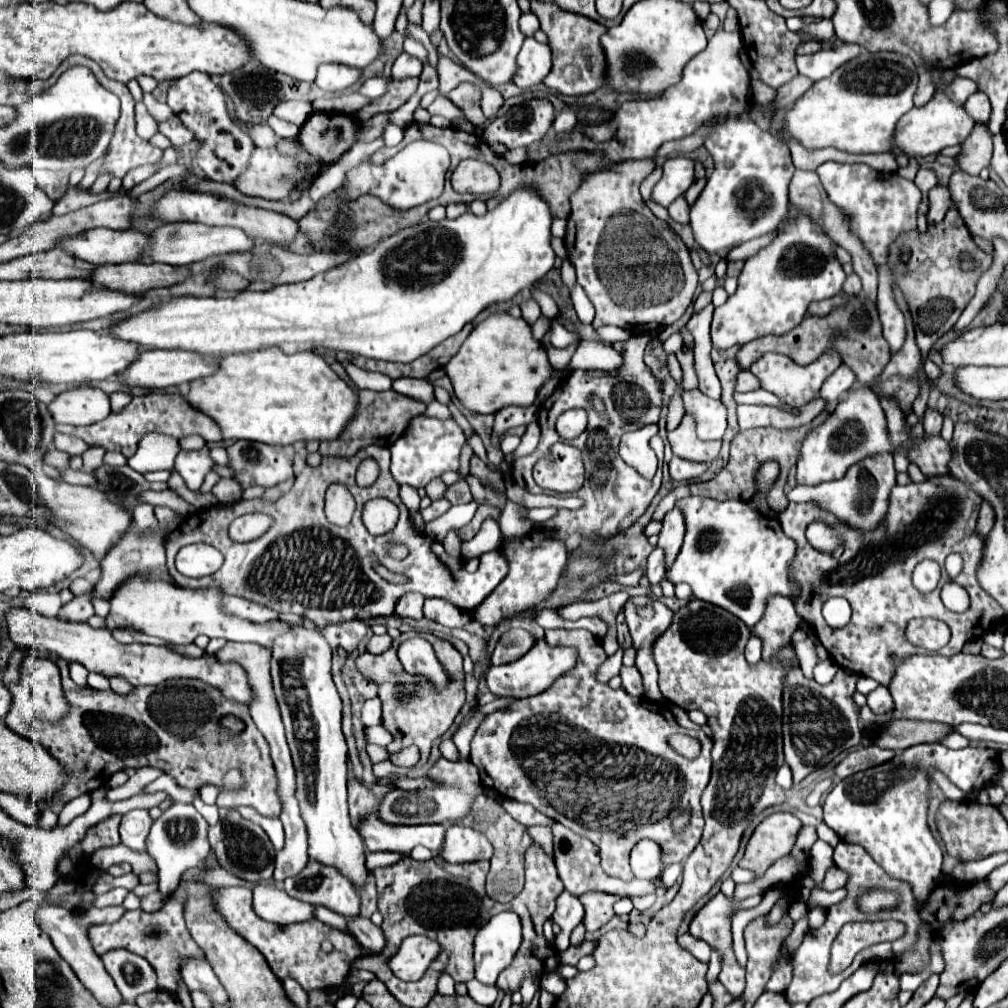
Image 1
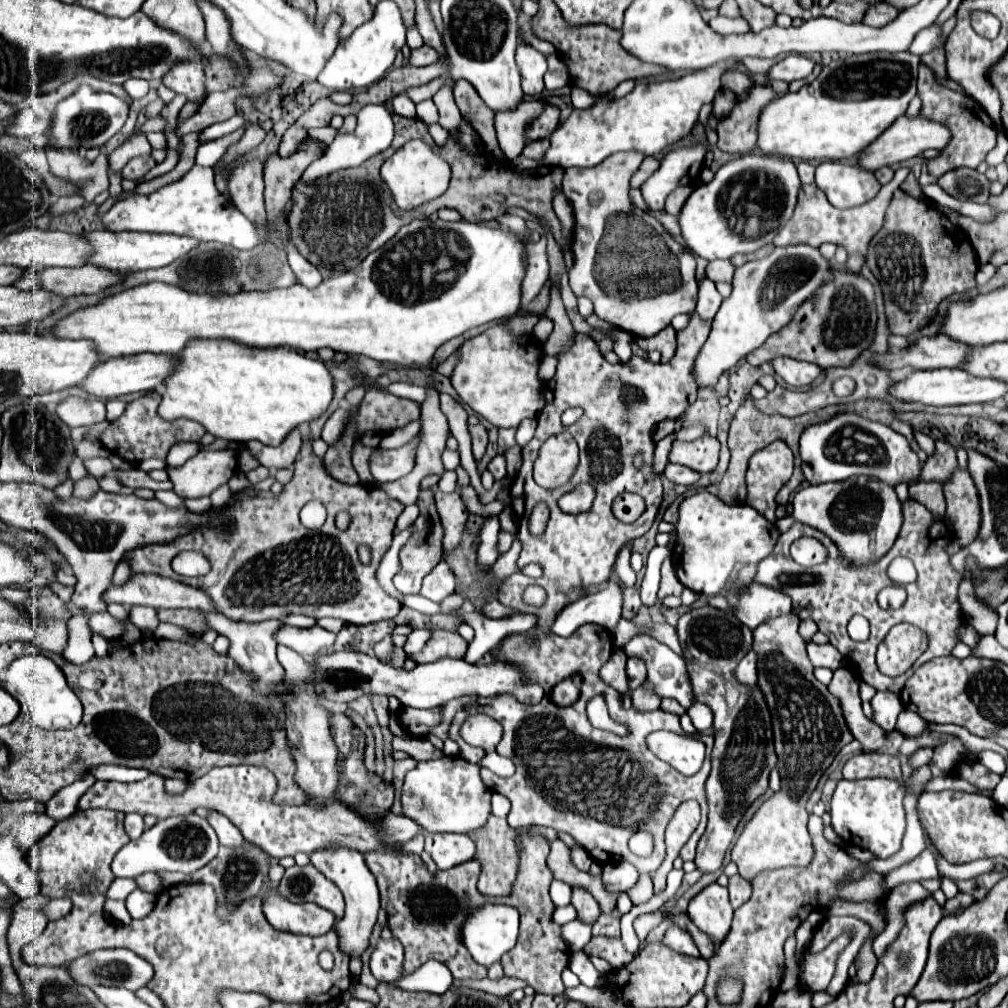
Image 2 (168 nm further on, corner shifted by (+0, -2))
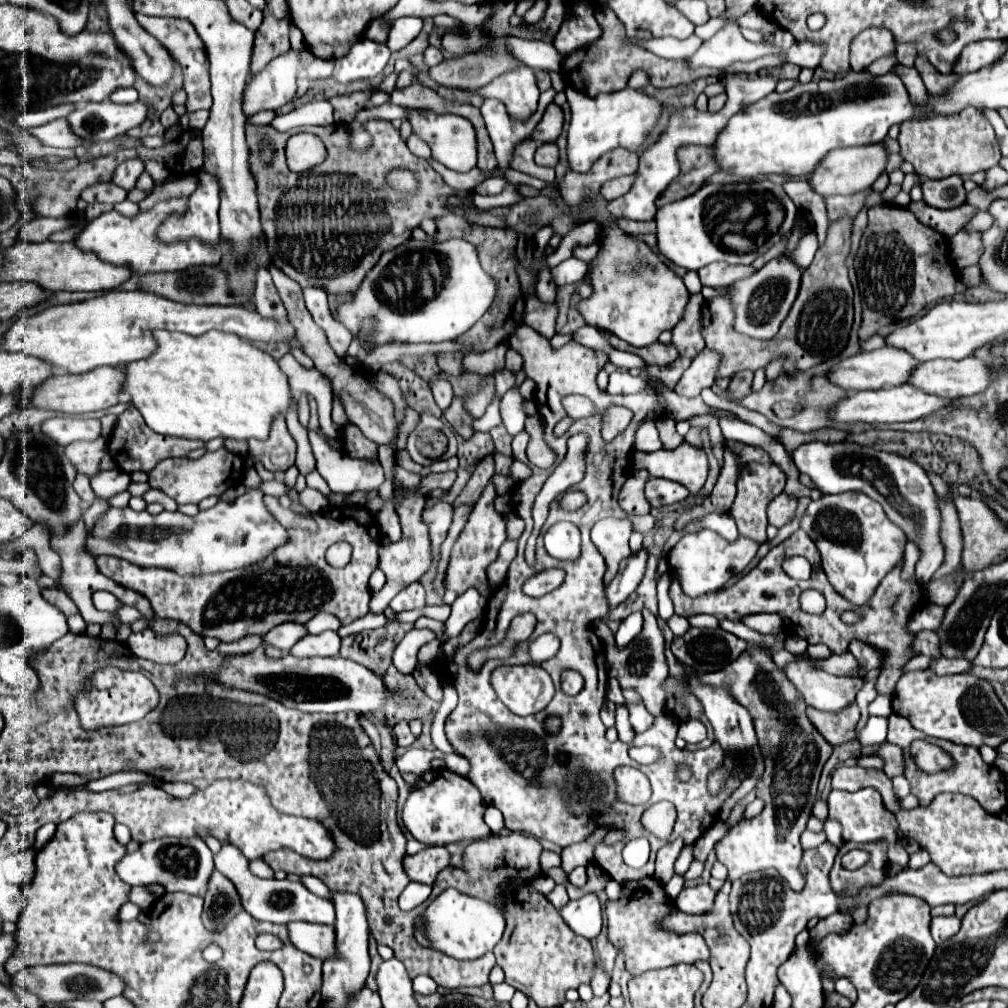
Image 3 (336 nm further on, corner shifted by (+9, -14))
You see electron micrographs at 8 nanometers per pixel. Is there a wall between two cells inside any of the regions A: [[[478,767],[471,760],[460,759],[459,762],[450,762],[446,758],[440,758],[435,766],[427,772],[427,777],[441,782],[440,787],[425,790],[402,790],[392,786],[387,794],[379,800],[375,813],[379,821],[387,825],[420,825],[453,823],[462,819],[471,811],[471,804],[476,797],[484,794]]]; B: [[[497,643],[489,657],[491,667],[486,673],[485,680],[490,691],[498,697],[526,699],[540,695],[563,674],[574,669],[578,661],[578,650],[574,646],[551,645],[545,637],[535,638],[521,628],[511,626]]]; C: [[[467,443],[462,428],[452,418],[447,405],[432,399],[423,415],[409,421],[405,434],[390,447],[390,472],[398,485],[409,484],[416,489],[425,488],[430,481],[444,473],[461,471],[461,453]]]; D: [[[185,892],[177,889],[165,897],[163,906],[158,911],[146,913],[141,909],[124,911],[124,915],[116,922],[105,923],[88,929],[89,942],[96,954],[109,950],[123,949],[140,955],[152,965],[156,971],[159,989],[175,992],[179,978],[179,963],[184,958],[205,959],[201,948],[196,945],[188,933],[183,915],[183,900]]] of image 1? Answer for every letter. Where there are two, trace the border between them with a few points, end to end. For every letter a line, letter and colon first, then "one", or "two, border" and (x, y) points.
A: one
B: two, border (535, 638), (533, 644), (518, 659), (500, 665), (491, 665)
C: two, border (423, 415), (440, 419), (451, 418)
D: one

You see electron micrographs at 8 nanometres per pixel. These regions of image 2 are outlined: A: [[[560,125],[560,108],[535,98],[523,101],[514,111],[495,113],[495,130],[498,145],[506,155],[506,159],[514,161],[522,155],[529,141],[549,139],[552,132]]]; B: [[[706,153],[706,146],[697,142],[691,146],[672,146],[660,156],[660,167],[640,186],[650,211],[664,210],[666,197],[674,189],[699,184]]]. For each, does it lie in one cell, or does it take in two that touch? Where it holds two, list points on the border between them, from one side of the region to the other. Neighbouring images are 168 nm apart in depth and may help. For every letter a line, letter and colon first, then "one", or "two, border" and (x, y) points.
A: two, border (549, 105), (525, 129), (524, 135), (529, 140)
B: one

